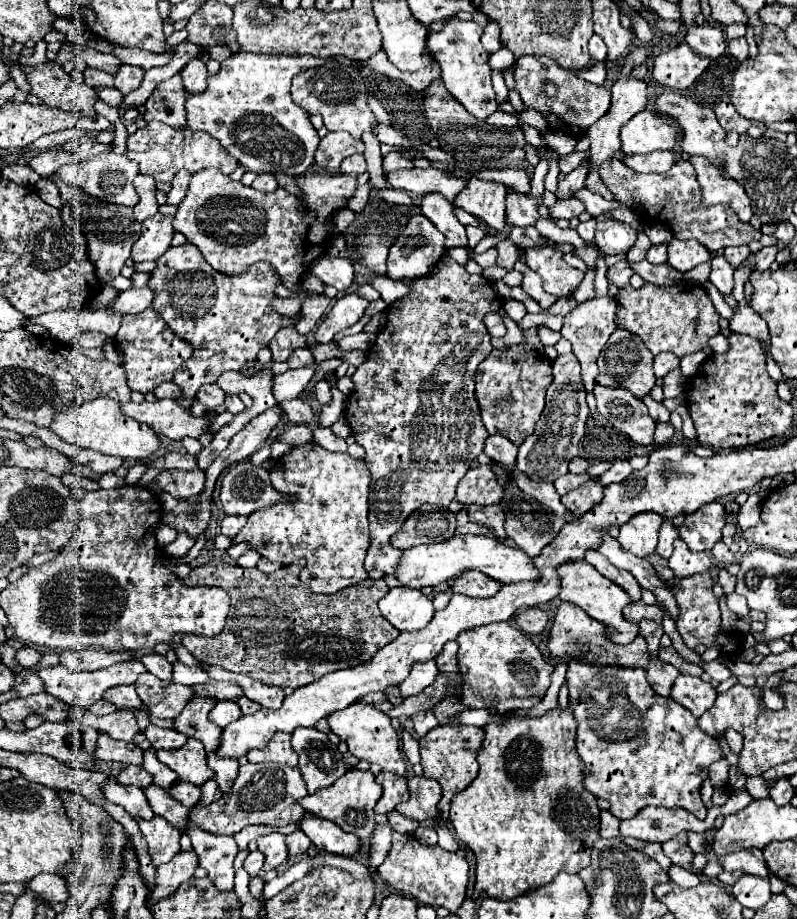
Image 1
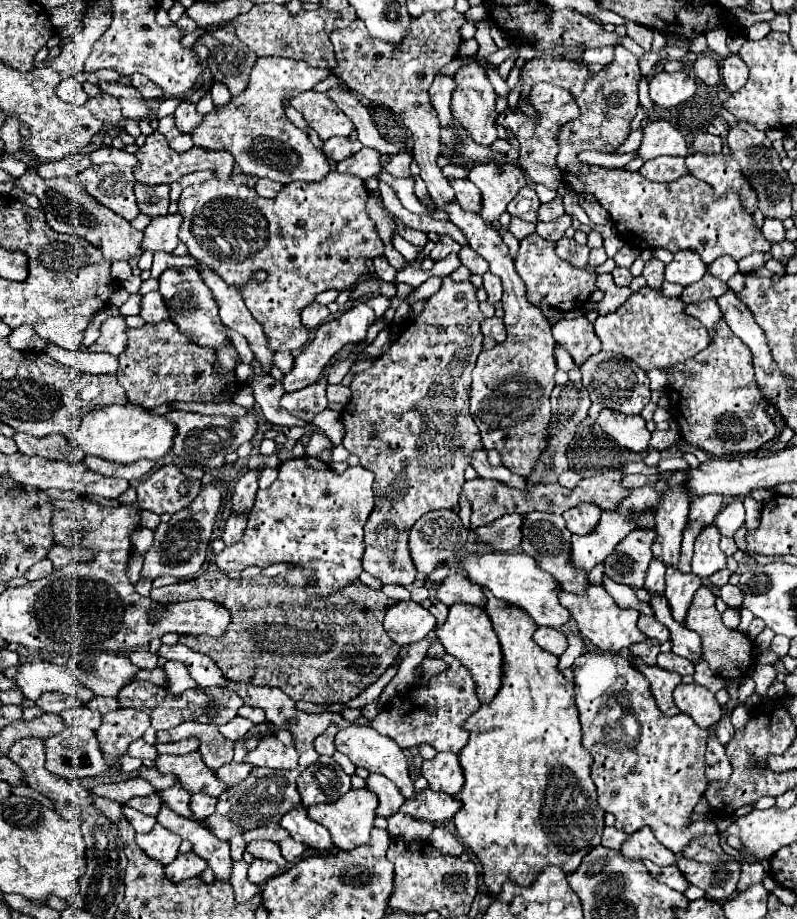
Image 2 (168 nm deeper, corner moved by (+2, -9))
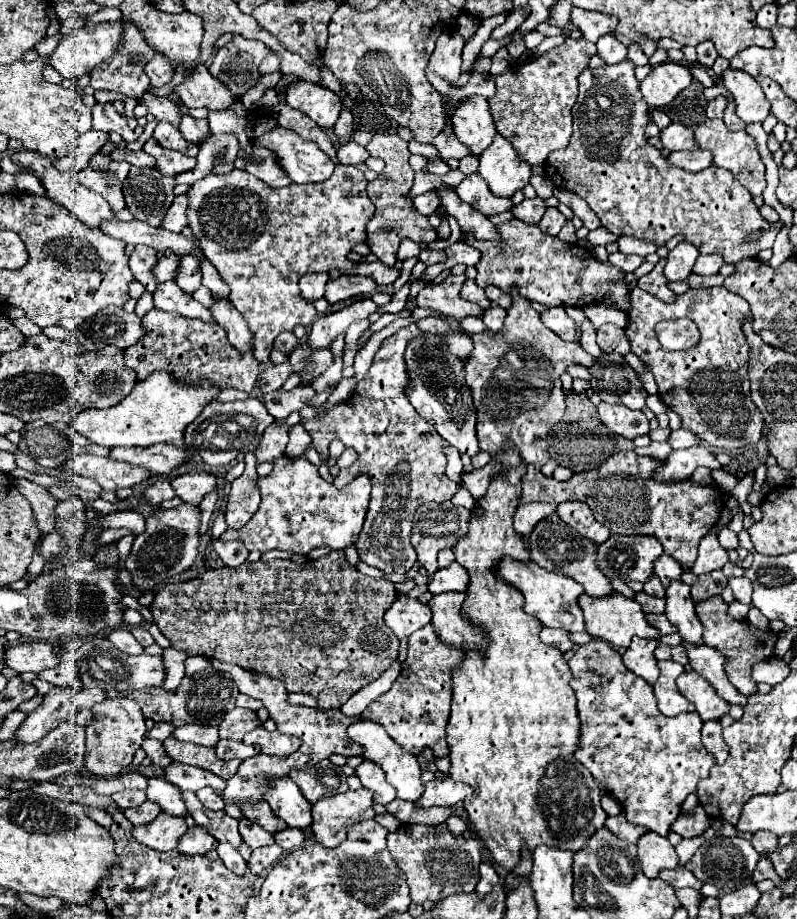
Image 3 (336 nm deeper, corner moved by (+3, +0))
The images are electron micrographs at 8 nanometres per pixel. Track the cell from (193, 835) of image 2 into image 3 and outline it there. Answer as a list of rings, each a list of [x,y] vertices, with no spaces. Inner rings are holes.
[[[149,778],[149,786],[145,792],[147,792],[147,800],[159,804],[163,812],[171,816],[187,816],[185,802],[181,800],[181,790],[177,790],[177,786],[161,778]]]

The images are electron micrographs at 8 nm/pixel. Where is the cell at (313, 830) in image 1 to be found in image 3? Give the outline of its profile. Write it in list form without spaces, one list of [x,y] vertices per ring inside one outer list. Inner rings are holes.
[[[283,778],[281,782],[275,782],[273,790],[269,790],[269,794],[265,794],[265,800],[269,802],[269,806],[273,808],[275,816],[281,818],[283,822],[287,822],[293,828],[311,828],[313,818],[311,818],[311,804],[309,800],[303,798],[301,790],[295,786],[295,782],[291,778]]]

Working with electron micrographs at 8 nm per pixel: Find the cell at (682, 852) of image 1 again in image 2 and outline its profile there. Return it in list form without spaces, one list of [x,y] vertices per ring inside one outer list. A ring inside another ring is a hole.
[[[688,857],[678,859],[678,869],[682,875],[696,887],[704,889],[706,895],[714,901],[728,899],[736,895],[736,885],[740,879],[742,863],[726,861],[726,863],[698,863]]]

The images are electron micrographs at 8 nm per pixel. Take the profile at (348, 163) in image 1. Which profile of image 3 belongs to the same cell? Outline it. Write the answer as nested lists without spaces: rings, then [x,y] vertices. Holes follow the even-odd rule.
[[[349,140],[347,144],[343,144],[339,150],[337,150],[337,160],[339,164],[361,164],[369,158],[369,152],[365,146]]]

